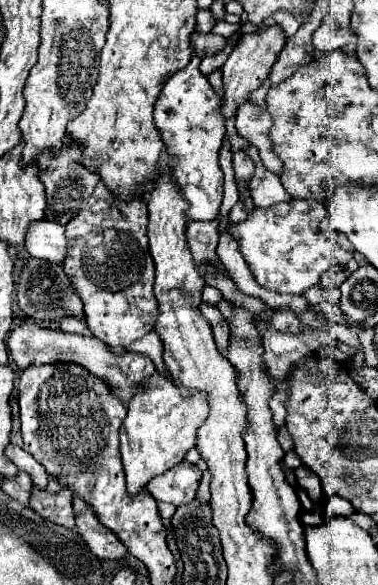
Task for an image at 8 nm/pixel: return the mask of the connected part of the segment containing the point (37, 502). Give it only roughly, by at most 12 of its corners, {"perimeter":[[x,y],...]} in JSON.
{"perimeter":[[33,488],[31,508],[45,520],[75,528],[73,492]]}

